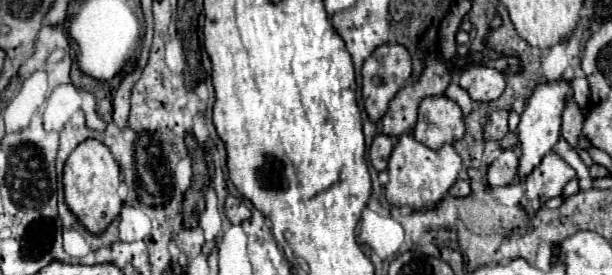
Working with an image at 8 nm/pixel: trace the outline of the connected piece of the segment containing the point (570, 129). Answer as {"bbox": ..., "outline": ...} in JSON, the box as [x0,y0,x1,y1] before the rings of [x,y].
{"bbox":[562,96,582,146],"outline":[[[572,96],[564,102],[564,114],[562,114],[562,136],[572,144],[578,146],[578,136],[582,132],[582,112],[580,106],[574,102]]]}

